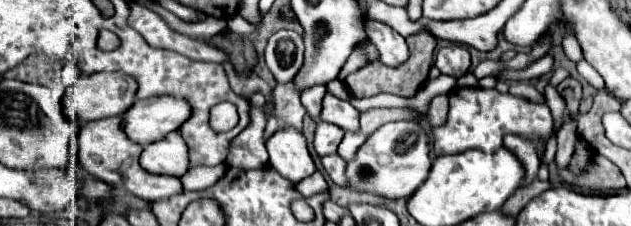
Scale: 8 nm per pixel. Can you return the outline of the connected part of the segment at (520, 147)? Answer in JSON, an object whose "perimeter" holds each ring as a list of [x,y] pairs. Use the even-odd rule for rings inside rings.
{"perimeter":[[[506,136],[506,138],[504,138],[504,146],[506,146],[506,148],[520,160],[520,164],[524,166],[526,176],[524,176],[522,186],[528,186],[528,184],[536,178],[538,168],[540,168],[540,158],[536,156],[534,146],[530,144],[530,140],[518,138],[518,136]]]}

